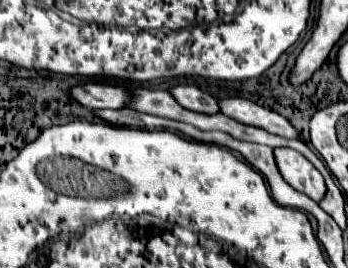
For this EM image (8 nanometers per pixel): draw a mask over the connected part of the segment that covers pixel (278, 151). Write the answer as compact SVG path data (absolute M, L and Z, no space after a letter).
M275 148L275 160L287 184L291 184L297 192L307 194L315 202L323 200L327 192L325 180L303 154L289 148Z

